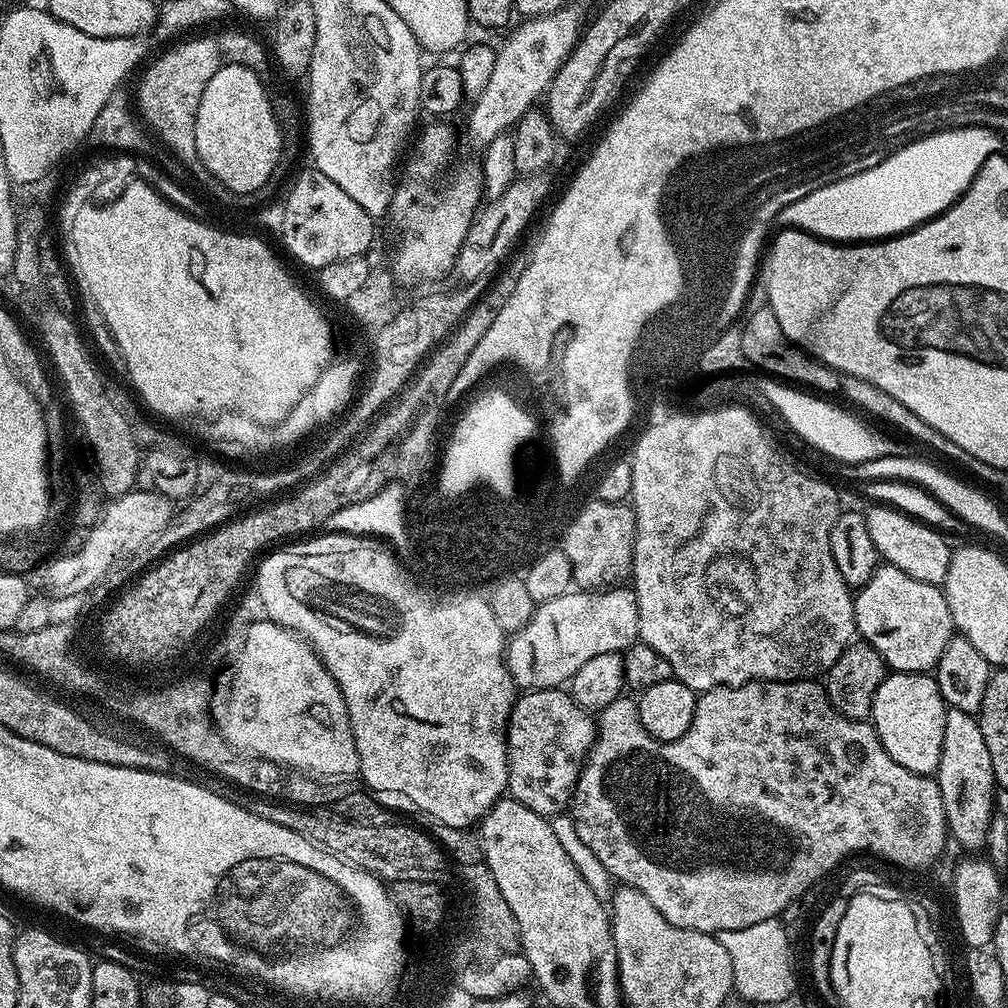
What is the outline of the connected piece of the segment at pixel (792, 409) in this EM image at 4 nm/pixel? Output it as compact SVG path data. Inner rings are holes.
M766 376L762 379L764 380L760 384L761 394L776 408L789 428L814 449L846 462L849 466L868 462L871 459L901 455L902 448L899 448L890 437L875 432L871 428L873 425L867 419L864 421L840 408L842 406L839 403L773 377Z

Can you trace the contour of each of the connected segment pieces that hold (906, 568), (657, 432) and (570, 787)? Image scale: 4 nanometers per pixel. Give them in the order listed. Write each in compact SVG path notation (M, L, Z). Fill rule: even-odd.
M872 507L874 508L867 509L866 512L866 530L880 552L881 561L898 566L902 574L910 574L910 578L918 578L918 582L943 585L953 554L953 549L948 548L947 542L944 541L945 533L897 508Z
M739 406L733 412L713 412L713 410L708 408L707 410L701 410L692 414L682 414L681 416L675 416L673 420L660 423L657 427L645 427L642 432L641 436L636 440L636 445L632 448L632 465L630 465L632 473L630 504L636 513L636 541L632 547L630 587L638 598L638 630L640 631L642 643L650 646L650 650L658 650L658 654L662 654L662 658L666 658L666 662L670 662L673 677L683 682L686 686L690 686L690 690L697 694L718 686L742 686L755 680L807 680L809 678L820 678L827 674L830 666L834 666L834 662L838 662L841 652L849 644L853 643L854 637L857 635L856 615L854 614L854 606L856 605L854 592L842 578L842 574L834 562L834 554L830 554L830 530L842 511L842 505L840 505L839 498L836 497L835 490L826 481L819 480L818 477L811 476L808 472L799 472L794 465L787 464L772 449L772 444L768 441L768 436L764 433L763 426L756 421L755 414L746 409L746 406Z
M563 687L538 688L517 695L508 719L507 795L545 818L552 818L555 812L560 812L563 808L565 811L576 788L576 779L580 777L580 769L584 767L588 751L596 740L596 725L597 721L583 708L578 707Z

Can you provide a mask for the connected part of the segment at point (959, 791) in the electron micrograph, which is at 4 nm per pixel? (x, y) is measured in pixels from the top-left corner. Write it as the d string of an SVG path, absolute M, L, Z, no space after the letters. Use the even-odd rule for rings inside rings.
M949 708L946 714L946 734L942 738L942 754L936 767L934 778L942 790L942 806L946 806L948 830L953 841L957 840L964 848L983 849L987 842L987 831L993 813L997 811L996 779L994 766L990 766L990 750L986 750L986 742L982 738L980 721L973 713L963 712L957 708Z

